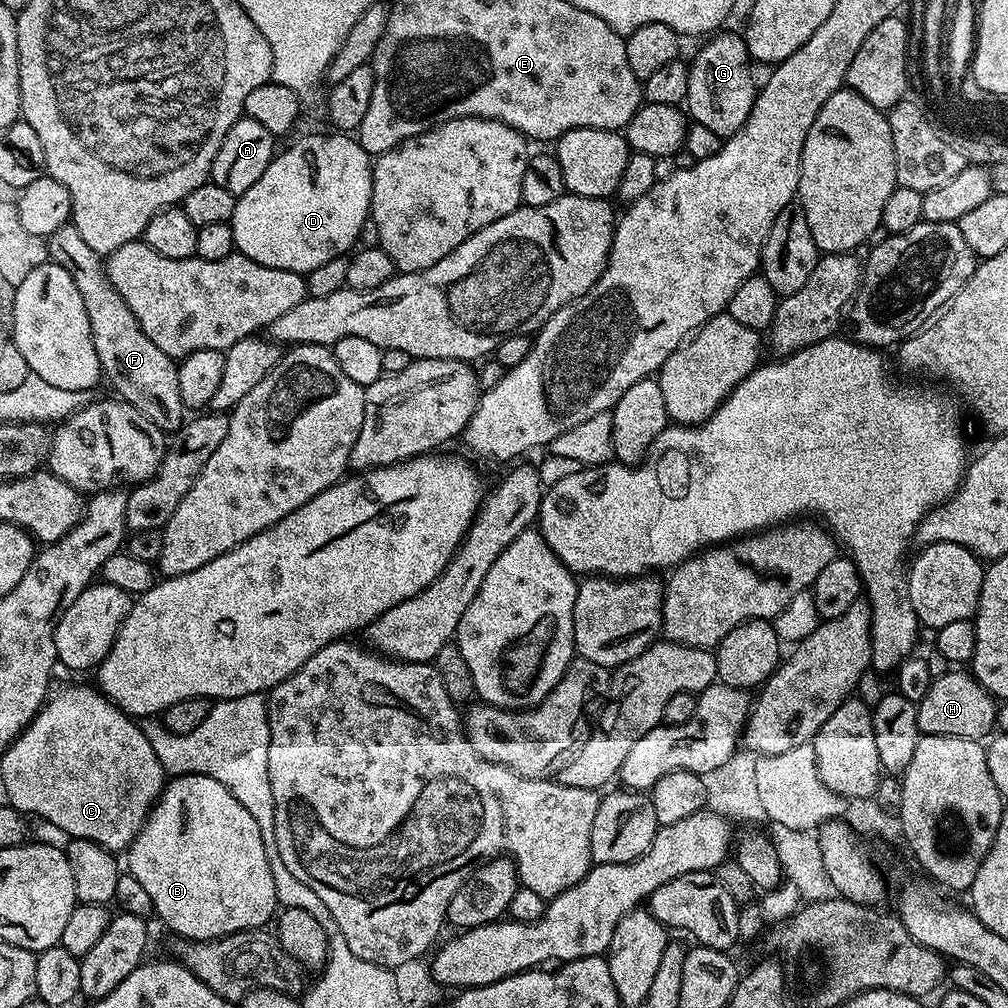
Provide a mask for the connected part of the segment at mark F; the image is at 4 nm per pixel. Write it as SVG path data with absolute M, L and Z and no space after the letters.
M71 222L54 230L54 234L47 237L47 242L49 261L62 266L62 270L66 270L72 275L74 286L78 286L78 294L82 294L82 302L86 302L86 314L90 318L90 334L94 338L94 350L98 354L103 379L112 383L112 388L116 391L113 393L119 399L137 408L146 418L150 418L150 422L154 422L154 426L158 426L161 432L165 434L176 432L186 419L182 394L178 390L177 361L171 356L162 354L162 350L158 350L158 346L154 346L154 342L150 342L150 338L146 338L146 334L140 329L138 318L134 318L134 314L130 310L130 306L126 306L122 294L118 294L118 290L114 290L101 253L90 250L90 246L86 246L86 242L82 242L82 234L78 234L78 230Z

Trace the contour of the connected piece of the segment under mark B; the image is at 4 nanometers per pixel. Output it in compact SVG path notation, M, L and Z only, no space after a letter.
M173 776L165 783L160 797L156 800L156 805L148 813L147 820L140 827L140 832L134 838L134 842L126 850L128 864L126 860L127 875L138 878L139 884L150 894L152 911L155 919L160 919L166 927L173 933L173 937L182 940L217 940L223 936L229 936L235 932L251 932L265 927L264 924L277 915L278 905L274 894L274 874L270 874L270 862L266 862L266 846L262 846L262 834L258 831L258 826L254 823L254 817L246 811L246 806L222 786L222 782L214 782L214 778L205 776Z

